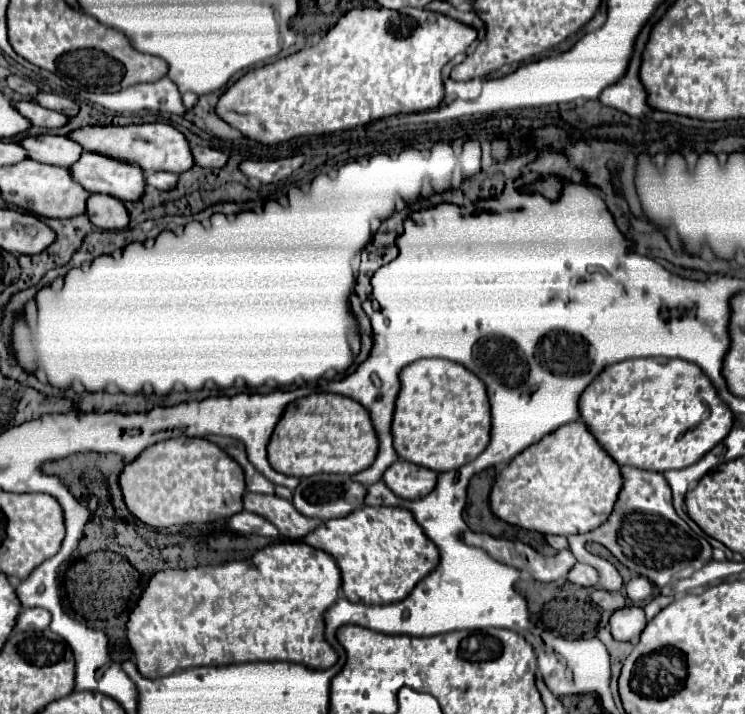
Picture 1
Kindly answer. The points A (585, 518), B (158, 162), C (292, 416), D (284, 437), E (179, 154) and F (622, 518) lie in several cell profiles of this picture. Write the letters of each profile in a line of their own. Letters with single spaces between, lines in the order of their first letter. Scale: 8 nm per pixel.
A
B E
C D
F

